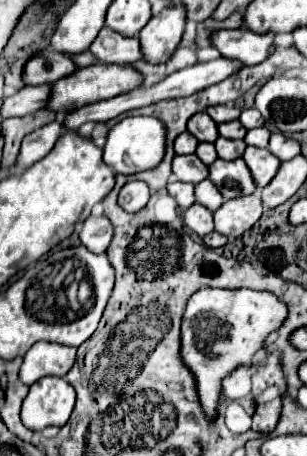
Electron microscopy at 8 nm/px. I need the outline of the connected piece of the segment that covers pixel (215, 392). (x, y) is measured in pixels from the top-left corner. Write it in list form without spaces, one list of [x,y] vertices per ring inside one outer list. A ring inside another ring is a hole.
[[[204,289],[188,299],[180,327],[180,359],[194,375],[206,421],[214,421],[218,415],[224,377],[238,367],[252,367],[252,357],[264,349],[268,335],[278,331],[286,317],[286,303],[270,291]]]

